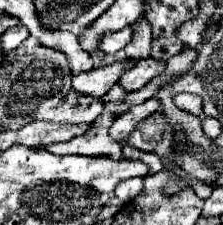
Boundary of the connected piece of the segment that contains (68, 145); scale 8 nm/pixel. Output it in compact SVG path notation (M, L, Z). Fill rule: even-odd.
M104 109L102 115L92 123L90 131L84 131L84 135L78 135L70 141L64 141L64 143L46 145L44 149L50 149L52 153L58 153L58 155L80 153L80 155L110 155L114 159L120 159L122 157L122 145L114 143L108 137L110 123L112 123L112 111Z

